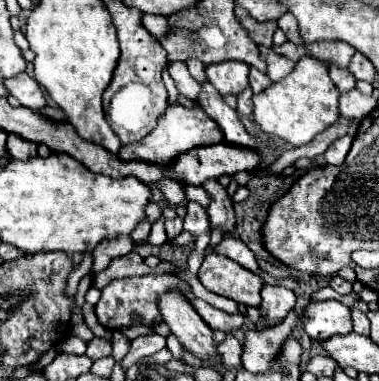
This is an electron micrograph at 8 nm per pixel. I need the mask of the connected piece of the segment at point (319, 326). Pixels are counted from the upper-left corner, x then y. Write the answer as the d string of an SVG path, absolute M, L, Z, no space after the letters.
M311 301L303 315L301 315L305 333L315 339L323 341L333 335L347 335L351 333L351 309L339 301Z

